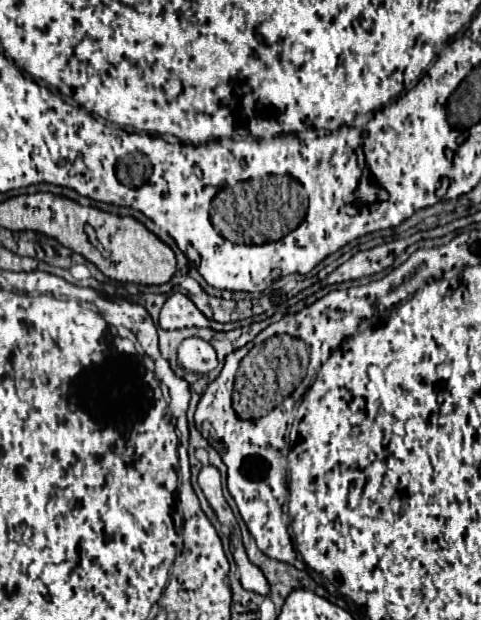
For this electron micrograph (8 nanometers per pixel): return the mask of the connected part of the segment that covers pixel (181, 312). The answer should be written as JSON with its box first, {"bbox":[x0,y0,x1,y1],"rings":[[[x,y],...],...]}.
{"bbox":[159,295,213,331],"rings":[[[171,295],[159,315],[159,327],[165,331],[175,331],[185,327],[213,327],[213,323],[193,305],[193,301],[183,295]]]}

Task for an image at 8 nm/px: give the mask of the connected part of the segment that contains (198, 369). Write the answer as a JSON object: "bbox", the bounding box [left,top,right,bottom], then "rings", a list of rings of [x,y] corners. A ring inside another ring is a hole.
{"bbox":[177,337,217,373],"rings":[[[189,337],[179,345],[177,361],[187,373],[209,373],[217,367],[215,349],[199,337]]]}

